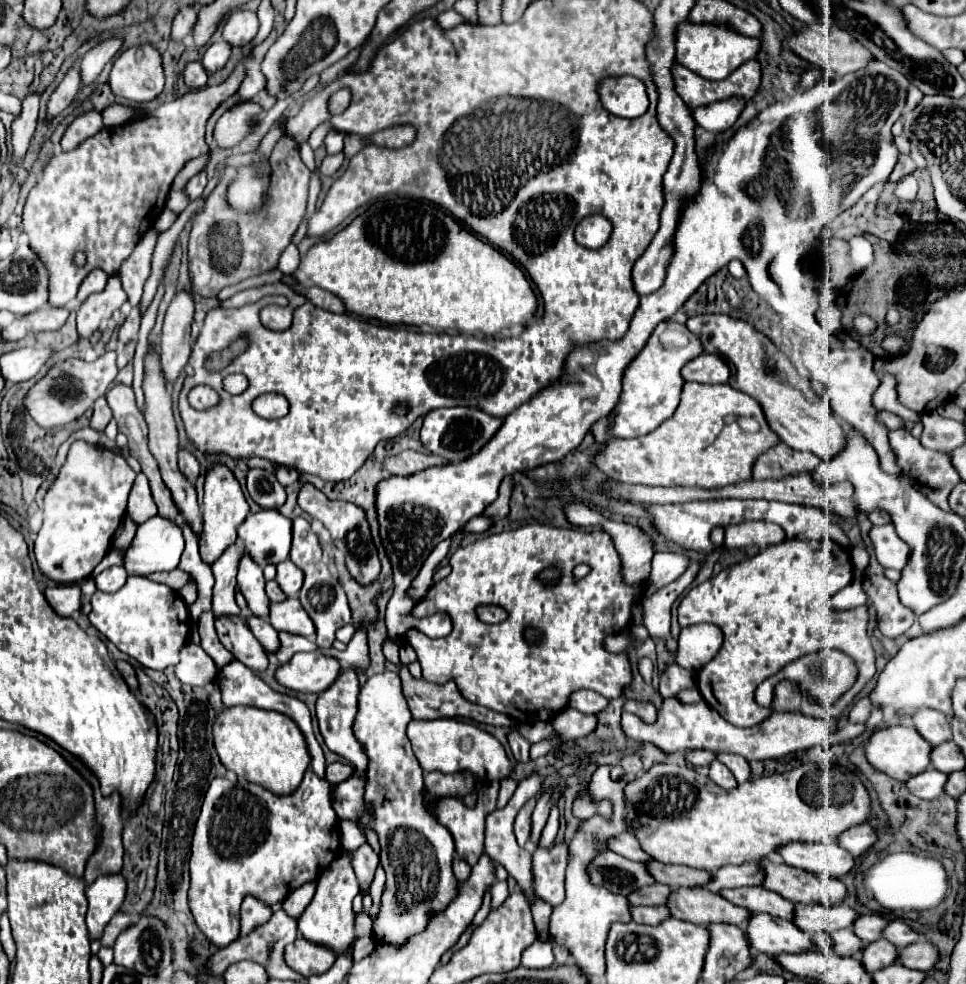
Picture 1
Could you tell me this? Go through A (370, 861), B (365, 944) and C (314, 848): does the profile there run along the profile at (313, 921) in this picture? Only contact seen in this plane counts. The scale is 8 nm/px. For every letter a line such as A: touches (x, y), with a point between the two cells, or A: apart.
A: touches (354, 872)
B: touches (352, 945)
C: touches (328, 865)

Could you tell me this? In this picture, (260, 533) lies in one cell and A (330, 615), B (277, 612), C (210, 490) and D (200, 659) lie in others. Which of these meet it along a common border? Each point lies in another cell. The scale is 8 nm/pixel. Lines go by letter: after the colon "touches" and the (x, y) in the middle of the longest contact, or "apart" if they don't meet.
A: touches (291, 538)
B: apart
C: touches (239, 526)
D: apart

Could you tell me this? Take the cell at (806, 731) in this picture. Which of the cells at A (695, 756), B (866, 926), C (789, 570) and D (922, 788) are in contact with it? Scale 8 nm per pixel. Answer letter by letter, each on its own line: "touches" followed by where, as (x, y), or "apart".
A: touches (704, 749)
B: apart
C: touches (726, 719)
D: apart

